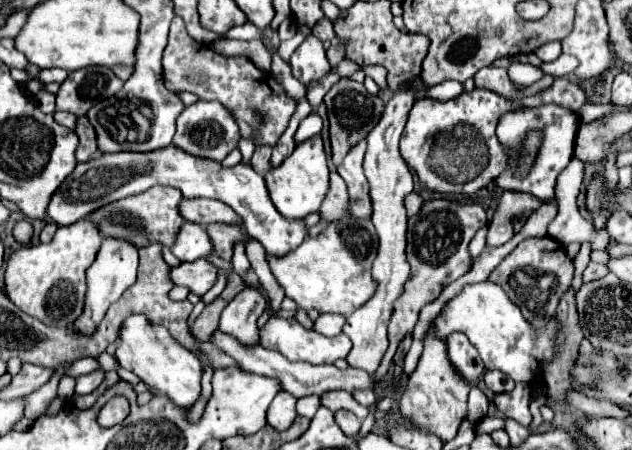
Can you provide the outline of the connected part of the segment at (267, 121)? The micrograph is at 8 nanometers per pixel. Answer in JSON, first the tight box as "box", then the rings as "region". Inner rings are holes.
{"box":[164,16,298,146],"region":[[[180,16],[172,20],[168,46],[164,50],[164,82],[172,92],[188,90],[200,100],[216,100],[232,110],[232,118],[240,126],[240,136],[254,140],[256,146],[276,146],[298,102],[286,94],[272,74],[264,74],[244,56],[222,56],[210,46],[200,46],[184,28]]]}

